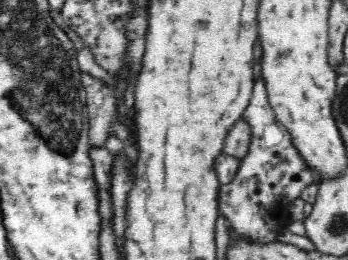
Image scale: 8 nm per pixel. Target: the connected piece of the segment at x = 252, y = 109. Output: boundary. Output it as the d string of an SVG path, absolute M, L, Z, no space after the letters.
M262 76L253 83L253 92L242 117L251 128L250 147L246 157L241 159L232 181L219 185L217 209L220 215L229 221L229 225L236 228L236 234L246 235L260 242L278 240L276 230L281 230L277 220L278 213L300 197L301 192L308 185L319 181L305 166L304 160L292 145L290 138L288 143L276 143L276 145L270 145L264 139L268 125L276 125L279 121L268 101L266 82Z

